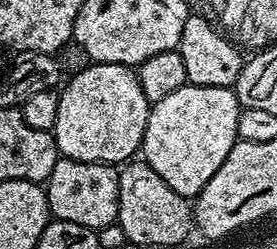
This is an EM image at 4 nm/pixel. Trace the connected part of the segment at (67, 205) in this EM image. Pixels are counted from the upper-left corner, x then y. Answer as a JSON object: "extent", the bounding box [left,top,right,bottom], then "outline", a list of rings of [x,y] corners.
{"extent":[44,157,118,231],"outline":[[[59,157],[58,163],[52,168],[52,172],[45,180],[44,189],[46,192],[46,203],[50,206],[51,215],[60,220],[72,220],[72,224],[84,224],[84,228],[92,228],[100,231],[106,226],[112,226],[118,220],[118,170],[113,165],[105,162],[81,162],[80,160],[72,160],[71,158]]]}

